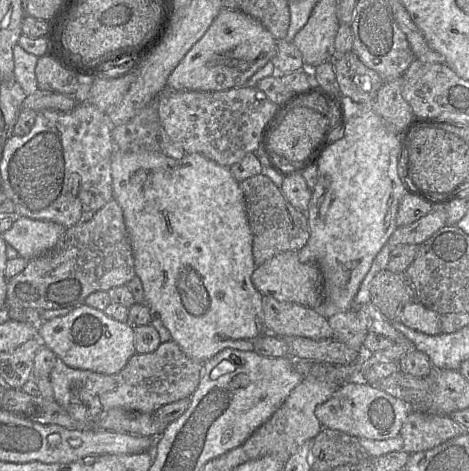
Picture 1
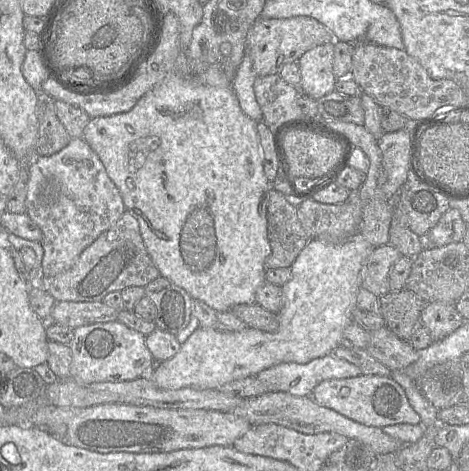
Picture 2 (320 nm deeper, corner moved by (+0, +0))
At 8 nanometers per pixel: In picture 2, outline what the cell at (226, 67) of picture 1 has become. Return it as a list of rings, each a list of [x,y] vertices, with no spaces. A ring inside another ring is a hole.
[[[258,17],[247,33],[246,53],[250,57],[256,76],[265,76],[279,74],[286,63],[297,62],[306,51],[327,42],[334,42],[333,34],[313,17]]]

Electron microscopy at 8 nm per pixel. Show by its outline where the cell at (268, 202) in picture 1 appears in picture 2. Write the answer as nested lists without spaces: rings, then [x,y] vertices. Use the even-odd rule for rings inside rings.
[[[271,188],[267,206],[267,233],[271,254],[265,260],[268,268],[291,267],[310,238],[299,218],[298,207],[289,203],[285,195]]]

